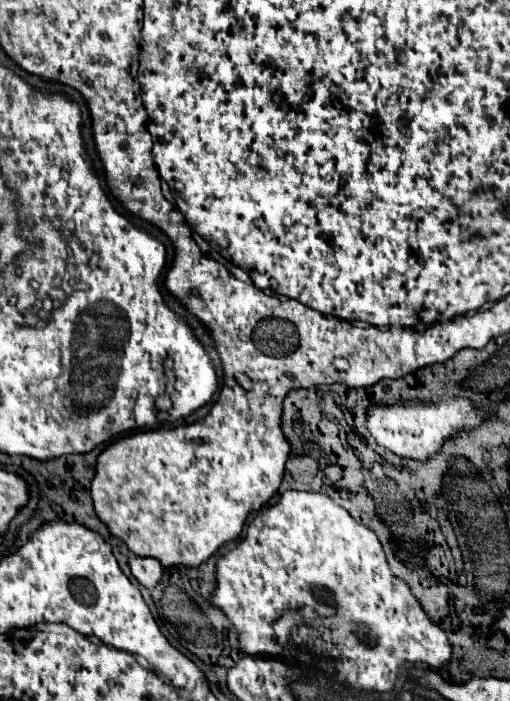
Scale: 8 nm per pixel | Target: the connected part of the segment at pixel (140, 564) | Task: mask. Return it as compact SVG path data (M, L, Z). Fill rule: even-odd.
M130 557L130 569L132 575L148 589L154 589L162 577L162 565L156 559Z

